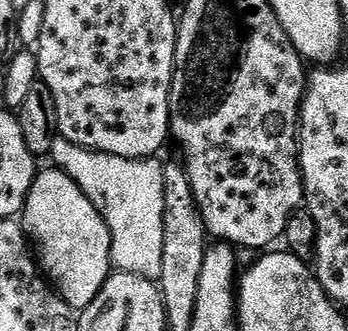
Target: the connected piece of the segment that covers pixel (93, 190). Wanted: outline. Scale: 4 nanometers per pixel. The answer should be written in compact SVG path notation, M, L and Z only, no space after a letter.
M57 137L53 140L52 166L66 171L84 195L105 217L112 236L110 264L122 274L156 280L162 273L164 164L158 158L127 159L88 151Z

